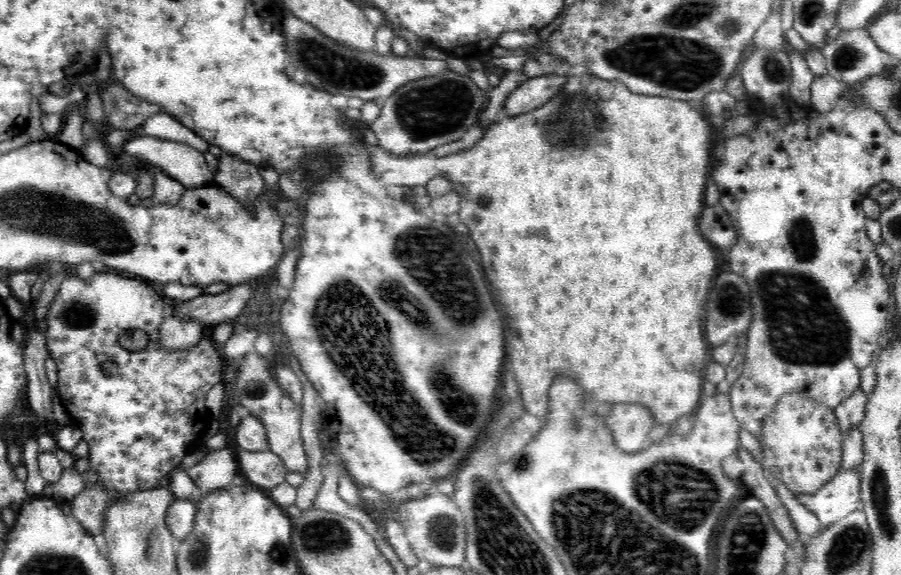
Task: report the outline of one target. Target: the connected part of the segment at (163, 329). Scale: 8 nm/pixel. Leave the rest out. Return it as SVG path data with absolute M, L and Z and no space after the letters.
M168 313L164 317L164 322L160 325L159 345L160 348L168 352L178 352L192 348L200 342L200 336L207 329L196 321L182 321L180 316Z

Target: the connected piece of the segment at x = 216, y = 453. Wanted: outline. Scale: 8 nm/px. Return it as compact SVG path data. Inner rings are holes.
M230 448L212 450L195 466L186 469L190 478L200 487L200 499L212 490L229 488L239 472L235 451Z

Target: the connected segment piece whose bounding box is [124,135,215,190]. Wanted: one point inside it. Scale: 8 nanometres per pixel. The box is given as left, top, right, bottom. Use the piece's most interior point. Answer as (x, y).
(182, 163)

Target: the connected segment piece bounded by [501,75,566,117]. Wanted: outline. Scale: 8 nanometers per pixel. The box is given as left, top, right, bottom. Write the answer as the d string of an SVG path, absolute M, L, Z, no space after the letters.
M556 75L530 77L508 95L501 116L516 117L548 104L548 100L558 93L564 84L566 80Z

